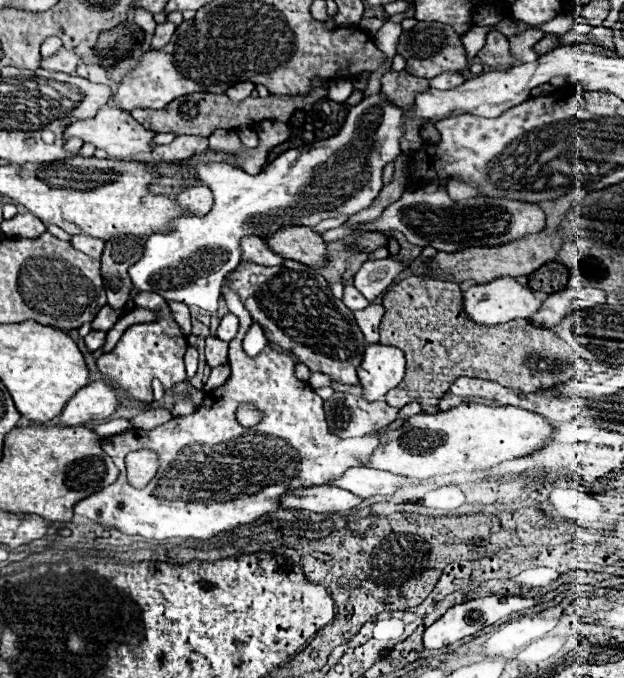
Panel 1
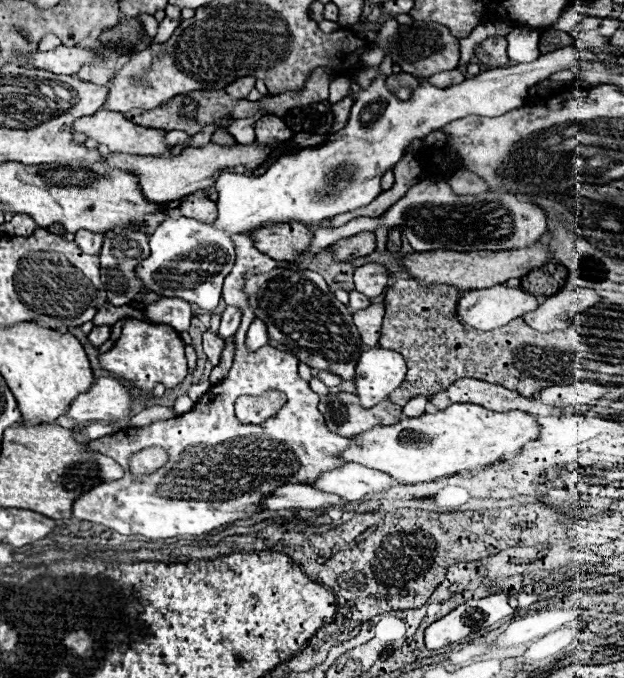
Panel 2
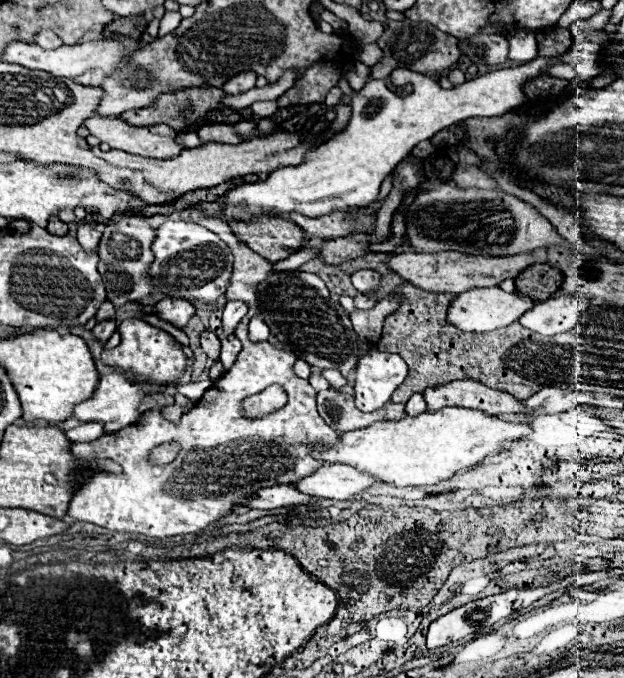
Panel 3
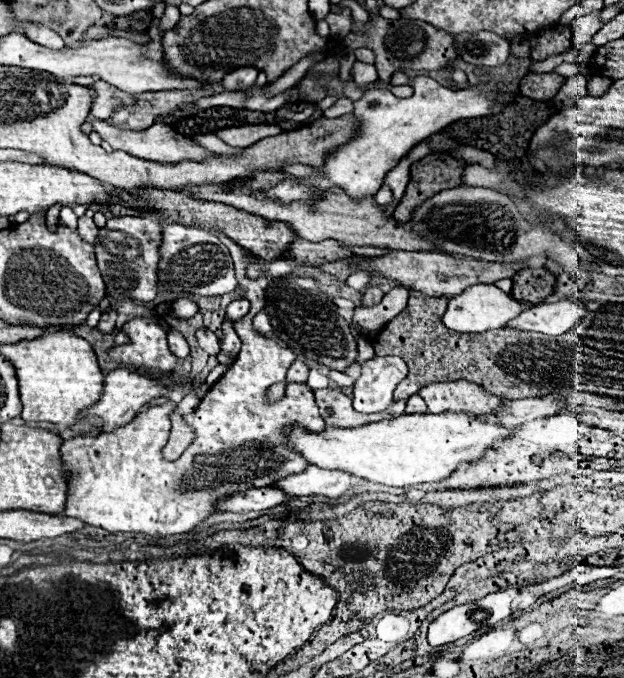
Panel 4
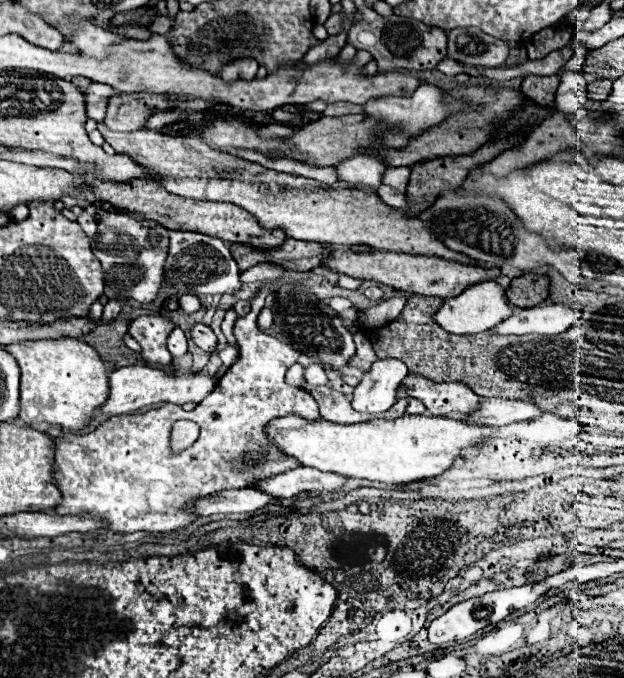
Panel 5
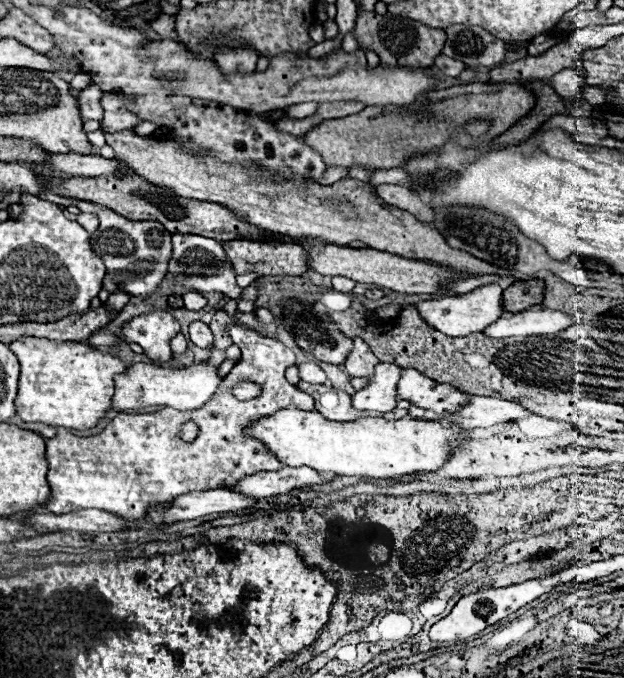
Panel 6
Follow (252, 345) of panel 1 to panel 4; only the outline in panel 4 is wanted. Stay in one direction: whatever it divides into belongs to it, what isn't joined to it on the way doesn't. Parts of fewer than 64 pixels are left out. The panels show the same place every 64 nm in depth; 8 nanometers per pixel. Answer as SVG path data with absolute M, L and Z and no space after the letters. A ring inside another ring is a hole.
M258 312L252 320L252 328L260 334L260 336L266 336L272 328L270 328L270 322L268 322L268 314L266 312Z

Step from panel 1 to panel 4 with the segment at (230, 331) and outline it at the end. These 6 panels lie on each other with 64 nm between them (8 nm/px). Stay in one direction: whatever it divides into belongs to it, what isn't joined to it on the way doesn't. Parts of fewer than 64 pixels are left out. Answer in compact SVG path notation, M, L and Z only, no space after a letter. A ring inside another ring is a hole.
M234 300L234 302L228 304L228 308L226 308L226 320L238 322L246 312L248 312L248 300Z

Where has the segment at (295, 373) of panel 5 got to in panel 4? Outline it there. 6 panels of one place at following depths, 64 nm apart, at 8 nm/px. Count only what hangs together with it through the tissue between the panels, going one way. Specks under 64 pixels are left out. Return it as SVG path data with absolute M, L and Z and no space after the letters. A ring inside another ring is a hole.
M296 360L290 370L288 370L288 380L290 382L306 382L308 380L308 366L302 360Z

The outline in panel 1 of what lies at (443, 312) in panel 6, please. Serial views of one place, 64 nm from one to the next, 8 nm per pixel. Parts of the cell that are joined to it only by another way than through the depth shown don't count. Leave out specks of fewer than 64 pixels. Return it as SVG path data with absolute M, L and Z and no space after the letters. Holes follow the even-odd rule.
M498 278L498 280L492 280L488 284L476 284L464 292L466 314L474 322L486 324L486 326L506 324L506 322L516 320L516 318L530 318L540 310L540 306L542 306L542 298L538 298L534 294L534 290L518 284L514 278Z

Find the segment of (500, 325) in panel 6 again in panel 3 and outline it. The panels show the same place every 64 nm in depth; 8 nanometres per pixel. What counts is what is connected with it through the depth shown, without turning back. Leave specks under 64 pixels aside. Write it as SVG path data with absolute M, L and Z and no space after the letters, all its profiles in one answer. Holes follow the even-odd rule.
M564 294L558 298L538 302L536 308L520 316L520 324L544 336L562 334L576 326L578 316L586 312L588 306L590 306L588 296Z

